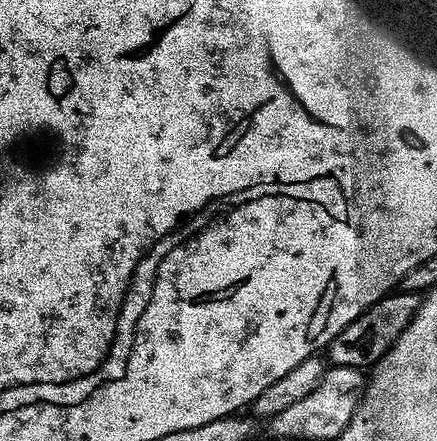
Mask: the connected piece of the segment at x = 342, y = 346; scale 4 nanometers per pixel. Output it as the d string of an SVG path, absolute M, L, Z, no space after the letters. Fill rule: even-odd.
M393 291L387 293L384 298L370 306L358 319L354 319L334 339L326 346L326 357L332 365L341 365L342 367L354 367L355 369L367 370L369 367L375 367L386 355L386 351L406 331L410 319L418 311L421 294L405 293L403 291Z

